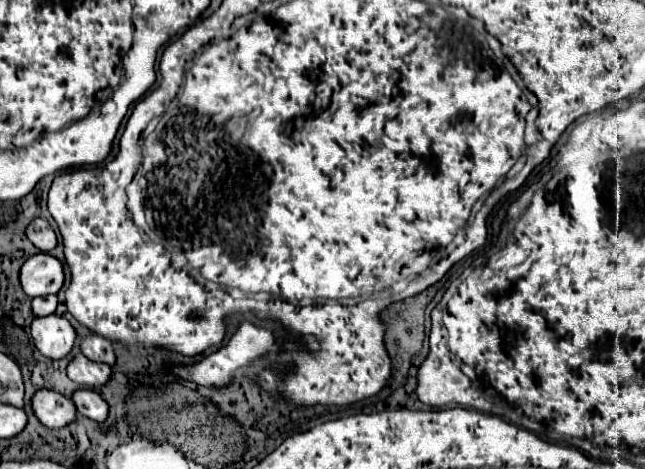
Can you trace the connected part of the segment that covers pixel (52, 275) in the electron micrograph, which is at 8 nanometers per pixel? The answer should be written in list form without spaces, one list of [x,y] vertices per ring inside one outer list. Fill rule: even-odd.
[[[39,252],[31,256],[21,268],[21,286],[25,294],[31,298],[57,294],[59,288],[63,286],[63,280],[65,280],[63,266],[51,254]]]

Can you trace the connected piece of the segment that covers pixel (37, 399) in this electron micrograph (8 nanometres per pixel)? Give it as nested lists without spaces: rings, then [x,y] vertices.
[[[45,388],[33,396],[33,412],[47,428],[65,428],[77,418],[77,408],[71,398]]]

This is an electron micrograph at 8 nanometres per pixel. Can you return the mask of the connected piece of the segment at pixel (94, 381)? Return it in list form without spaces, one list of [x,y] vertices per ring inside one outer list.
[[[77,354],[67,366],[67,374],[81,388],[101,388],[111,378],[111,368],[107,364],[91,362],[83,354]]]

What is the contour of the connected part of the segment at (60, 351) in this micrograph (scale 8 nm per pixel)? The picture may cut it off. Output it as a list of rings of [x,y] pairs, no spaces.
[[[49,314],[31,322],[31,338],[43,356],[57,360],[65,358],[73,350],[77,332],[69,320]]]

